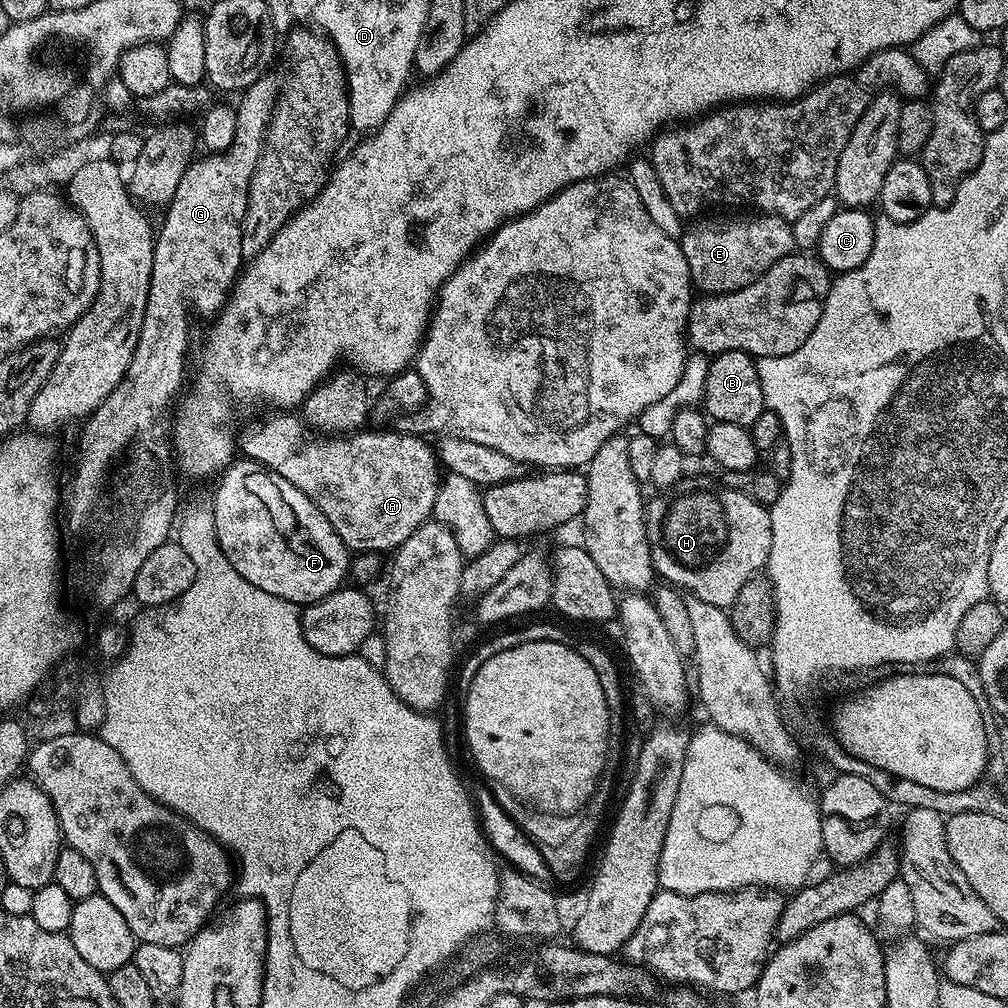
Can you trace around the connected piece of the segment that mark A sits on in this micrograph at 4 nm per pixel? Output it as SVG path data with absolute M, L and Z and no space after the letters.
M276 410L271 414L239 437L239 451L298 486L326 514L338 538L353 553L391 553L418 526L428 523L440 489L442 468L427 439L403 430L361 430L325 438L291 411Z

